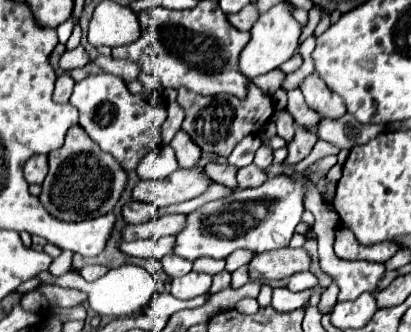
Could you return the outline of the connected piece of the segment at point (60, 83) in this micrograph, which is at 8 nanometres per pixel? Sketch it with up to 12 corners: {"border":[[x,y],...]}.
{"border":[[68,74],[56,80],[54,96],[58,104],[66,104],[74,80]]}

